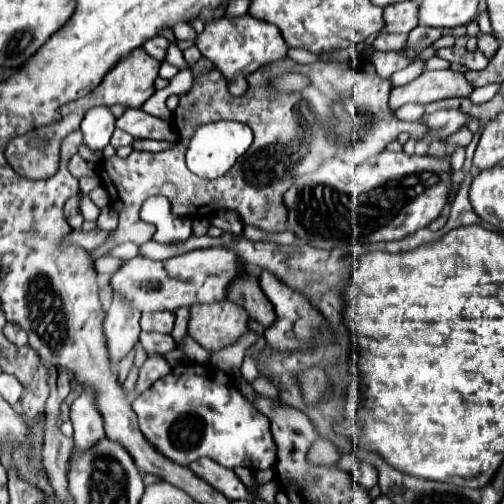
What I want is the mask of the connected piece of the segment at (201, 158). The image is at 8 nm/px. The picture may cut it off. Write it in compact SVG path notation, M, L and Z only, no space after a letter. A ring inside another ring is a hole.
M224 120L210 122L210 124L200 126L192 134L190 144L188 144L188 152L186 152L186 164L194 174L214 180L214 178L224 176L234 166L234 162L250 148L250 144L252 144L252 130L246 124L224 122Z

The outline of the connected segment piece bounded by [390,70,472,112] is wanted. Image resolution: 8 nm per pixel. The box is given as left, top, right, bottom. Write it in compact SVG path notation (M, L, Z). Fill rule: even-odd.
M436 70L436 72L424 72L406 86L392 88L390 92L390 108L396 112L404 104L430 104L444 98L454 96L470 96L472 86L466 82L462 72L452 70Z

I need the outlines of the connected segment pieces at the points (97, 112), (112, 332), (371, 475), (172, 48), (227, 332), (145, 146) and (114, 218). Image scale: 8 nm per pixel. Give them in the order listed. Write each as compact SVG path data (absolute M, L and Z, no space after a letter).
M108 106L88 110L80 124L80 132L84 138L84 146L88 146L92 152L104 150L114 132L114 116L110 114Z
M114 300L104 318L104 334L110 366L116 368L118 362L134 348L140 334L140 312L130 308L122 300Z
M360 464L360 474L356 476L356 482L362 486L362 488L366 488L366 490L370 490L372 486L374 486L374 480L378 478L378 474L376 474L376 468L374 466L370 466L370 464Z
M172 42L170 46L168 46L168 52L166 52L166 62L170 62L172 66L176 66L176 68L188 68L186 66L186 60L184 60L184 56L182 56L182 50L176 46L176 42Z
M230 300L190 306L188 336L210 352L234 344L246 332L246 326L246 310Z
M135 140L134 149L139 151L160 152L173 145L171 142L156 141L156 140Z
M104 206L98 216L98 228L102 230L116 230L118 228L118 214L110 206Z

